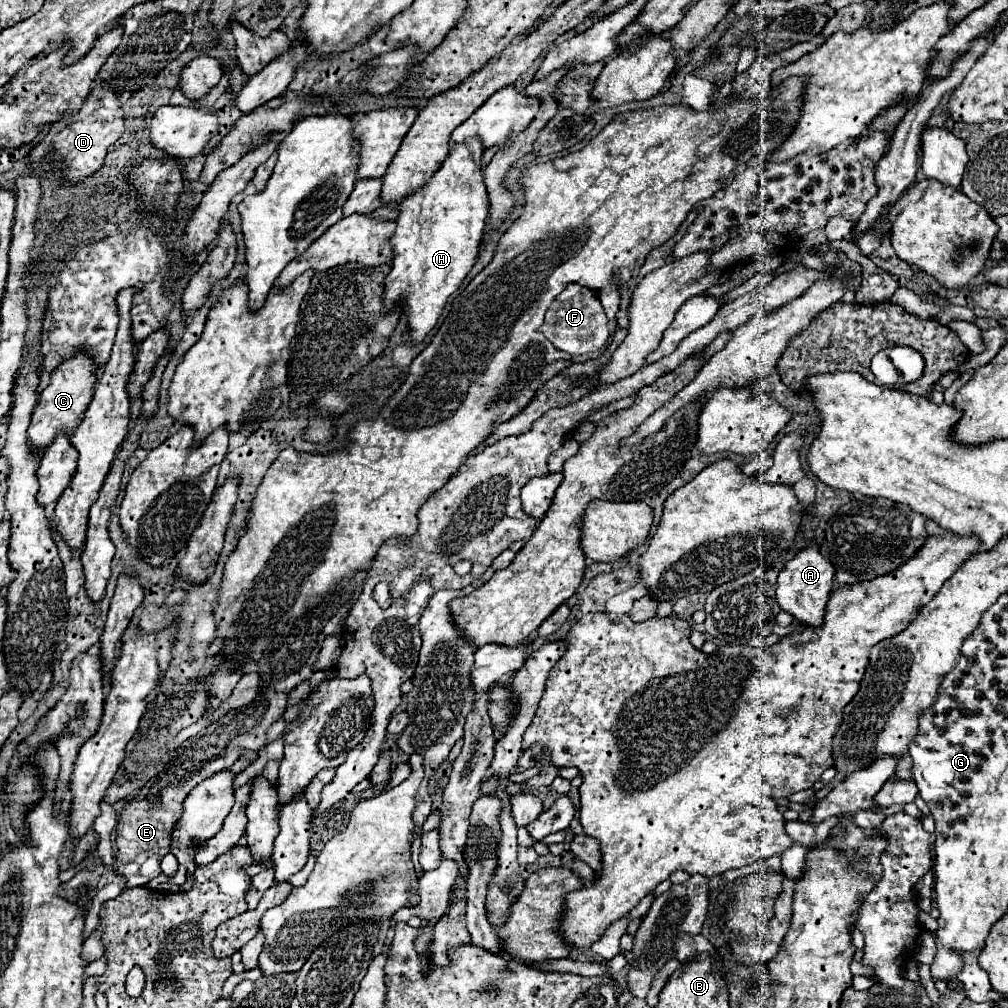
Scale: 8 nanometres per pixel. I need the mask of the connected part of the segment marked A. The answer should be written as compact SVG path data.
M812 543L804 551L800 551L778 575L778 589L776 599L782 611L790 613L800 625L804 627L820 627L824 621L824 609L828 597L834 589L834 567L832 563L820 553L818 545Z

